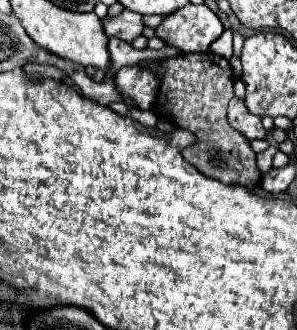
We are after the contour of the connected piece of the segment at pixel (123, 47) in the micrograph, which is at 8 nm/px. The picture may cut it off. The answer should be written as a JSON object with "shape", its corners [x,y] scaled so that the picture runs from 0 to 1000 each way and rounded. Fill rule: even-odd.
{"shape":[[[374,112],[374,118],[367,118],[367,161],[374,161],[380,215],[394,215],[401,203],[448,197],[448,191],[468,191],[468,185],[481,185],[481,179],[545,179],[596,170],[613,158],[576,139],[556,139],[539,152],[468,152],[455,148],[441,130],[401,118],[401,112]]]}

